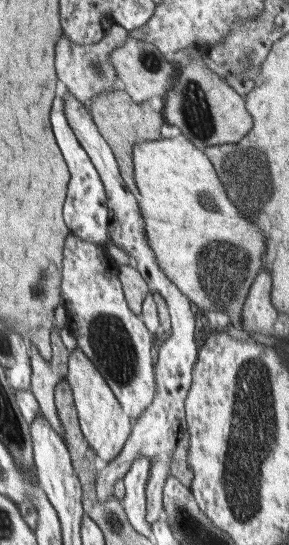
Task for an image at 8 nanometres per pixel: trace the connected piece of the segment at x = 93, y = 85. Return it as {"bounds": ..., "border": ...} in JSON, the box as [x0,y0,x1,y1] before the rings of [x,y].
{"bounds":[55,23,128,108],"border":[[[114,23],[114,26],[111,26],[108,32],[108,36],[93,45],[76,44],[72,39],[68,39],[64,32],[60,35],[60,39],[56,41],[55,70],[57,78],[86,108],[89,108],[89,101],[94,95],[98,95],[106,89],[112,89],[117,85],[120,87],[121,81],[116,70],[114,70],[114,66],[112,66],[112,62],[110,62],[110,53],[112,53],[114,47],[124,46],[126,37],[128,37],[128,31],[124,30],[124,27],[122,28],[120,24]]]}

